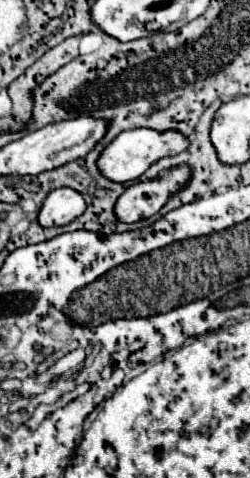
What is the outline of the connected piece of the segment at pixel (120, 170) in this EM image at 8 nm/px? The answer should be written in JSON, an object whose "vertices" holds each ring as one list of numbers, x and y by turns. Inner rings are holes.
{"vertices":[[131,129,131,131,123,131,119,133,99,155,97,159,97,169,99,173,109,179,109,181,117,181,117,183,127,183,133,179,139,179,155,161,159,161,161,157,167,155,177,155,183,149,187,149,189,139,183,137,177,131,153,131,153,129]]}

